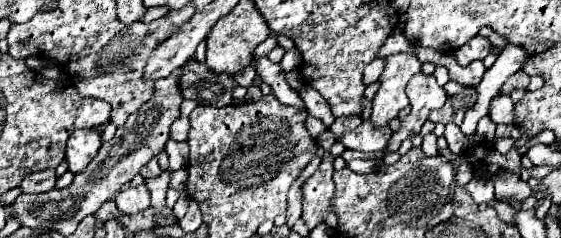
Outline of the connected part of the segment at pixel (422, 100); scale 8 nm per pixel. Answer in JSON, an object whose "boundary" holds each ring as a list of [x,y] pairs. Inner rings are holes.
{"boundary":[[[417,73],[409,81],[409,85],[407,85],[407,97],[411,101],[411,113],[401,123],[401,129],[397,133],[393,133],[385,153],[397,151],[399,145],[405,139],[413,139],[421,131],[421,127],[427,121],[429,113],[433,109],[441,109],[443,107],[443,103],[445,103],[445,89],[437,85],[433,75],[425,77],[423,73]]]}

